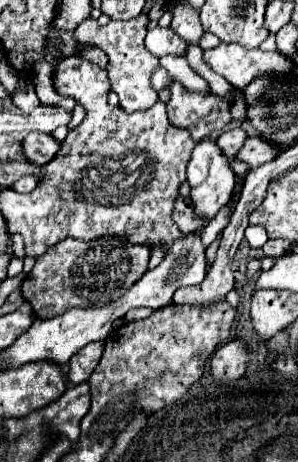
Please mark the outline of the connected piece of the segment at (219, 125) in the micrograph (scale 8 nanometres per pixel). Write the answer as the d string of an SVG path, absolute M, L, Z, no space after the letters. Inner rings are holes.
M174 82L178 90L172 92L170 102L166 104L168 120L174 126L190 130L196 142L210 136L214 130L222 130L230 118L232 96L202 96Z

